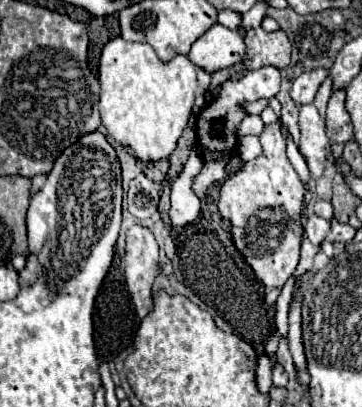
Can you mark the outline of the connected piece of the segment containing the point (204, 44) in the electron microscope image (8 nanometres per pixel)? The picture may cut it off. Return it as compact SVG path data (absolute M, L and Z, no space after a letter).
M215 23L209 31L205 31L187 53L193 65L201 67L207 73L215 73L219 69L231 67L245 57L245 43L237 31L231 31L219 23Z

